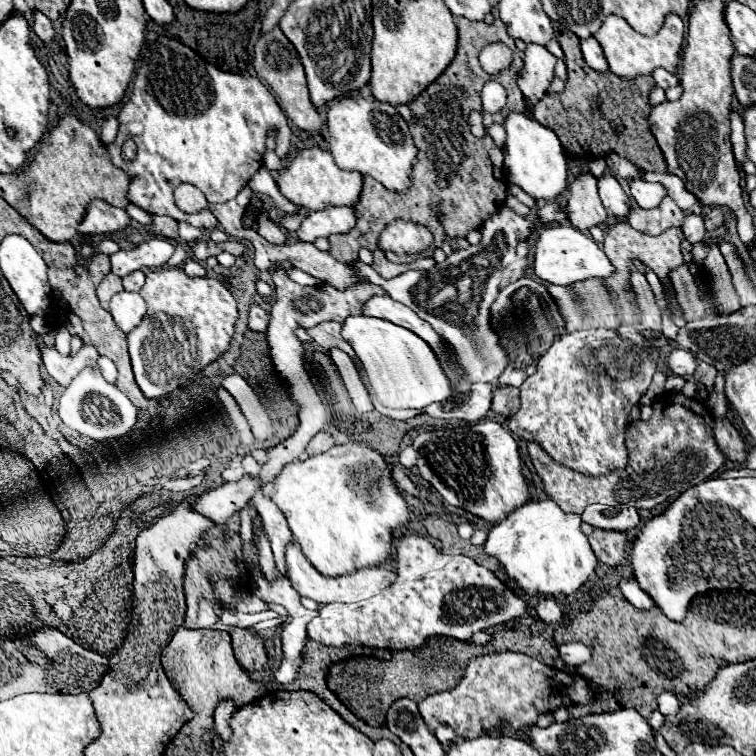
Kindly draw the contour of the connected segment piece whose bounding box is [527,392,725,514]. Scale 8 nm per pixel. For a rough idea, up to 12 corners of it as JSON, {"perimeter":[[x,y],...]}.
{"perimeter":[[661,394],[631,422],[625,470],[585,476],[529,442],[563,512],[655,506],[725,464],[695,398]]}

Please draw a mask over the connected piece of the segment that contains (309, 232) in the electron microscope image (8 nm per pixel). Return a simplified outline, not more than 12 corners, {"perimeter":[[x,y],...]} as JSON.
{"perimeter":[[349,206],[309,212],[297,236],[345,234],[355,226]]}

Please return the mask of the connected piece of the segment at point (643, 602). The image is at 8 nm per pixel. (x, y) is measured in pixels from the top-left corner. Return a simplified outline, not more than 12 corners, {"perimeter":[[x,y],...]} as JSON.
{"perimeter":[[623,580],[619,584],[623,596],[639,610],[653,608],[653,600],[639,584]]}

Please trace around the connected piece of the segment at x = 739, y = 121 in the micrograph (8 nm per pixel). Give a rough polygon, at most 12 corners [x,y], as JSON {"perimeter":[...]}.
{"perimeter":[[731,114],[731,144],[733,156],[741,174],[741,188],[745,188],[743,162],[745,134],[743,118]]}

